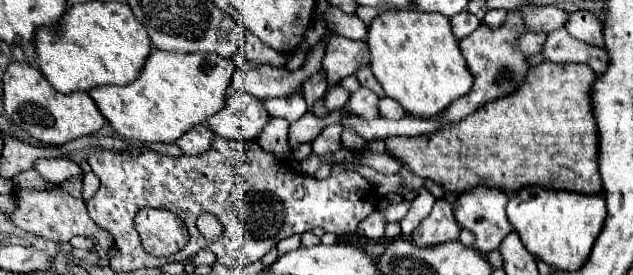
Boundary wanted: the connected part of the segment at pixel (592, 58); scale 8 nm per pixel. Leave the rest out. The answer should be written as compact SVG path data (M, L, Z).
M565 28L549 32L545 48L543 48L543 56L545 60L551 60L551 62L589 64L599 76L601 72L605 72L605 64L609 64L609 58L605 56L603 48L593 48L573 38Z

